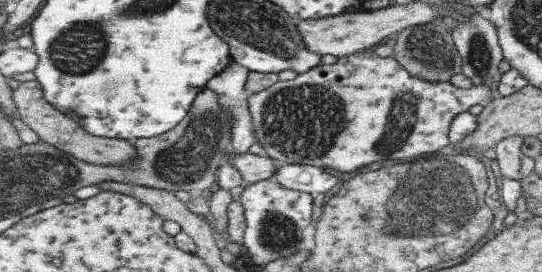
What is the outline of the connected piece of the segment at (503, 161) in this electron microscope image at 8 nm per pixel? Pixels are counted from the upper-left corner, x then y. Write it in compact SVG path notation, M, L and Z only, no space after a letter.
M511 136L501 141L493 151L493 156L498 161L500 172L505 178L523 182L521 162L523 162L523 154L521 153L523 146L522 136Z

